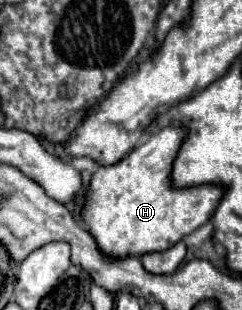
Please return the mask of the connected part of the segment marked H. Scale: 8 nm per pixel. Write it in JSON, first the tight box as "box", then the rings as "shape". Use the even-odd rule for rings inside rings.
{"box":[83,123,225,257],"shape":[[[183,123],[155,128],[139,139],[123,161],[95,171],[83,207],[83,223],[105,255],[129,257],[169,249],[213,217],[225,193],[223,187],[195,185],[179,189],[171,183],[173,159],[185,137],[187,127]]]}

